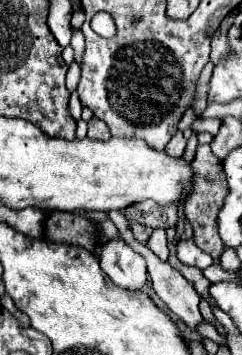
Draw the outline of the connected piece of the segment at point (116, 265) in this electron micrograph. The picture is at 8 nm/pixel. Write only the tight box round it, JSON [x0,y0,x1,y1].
[100,241,146,291]

